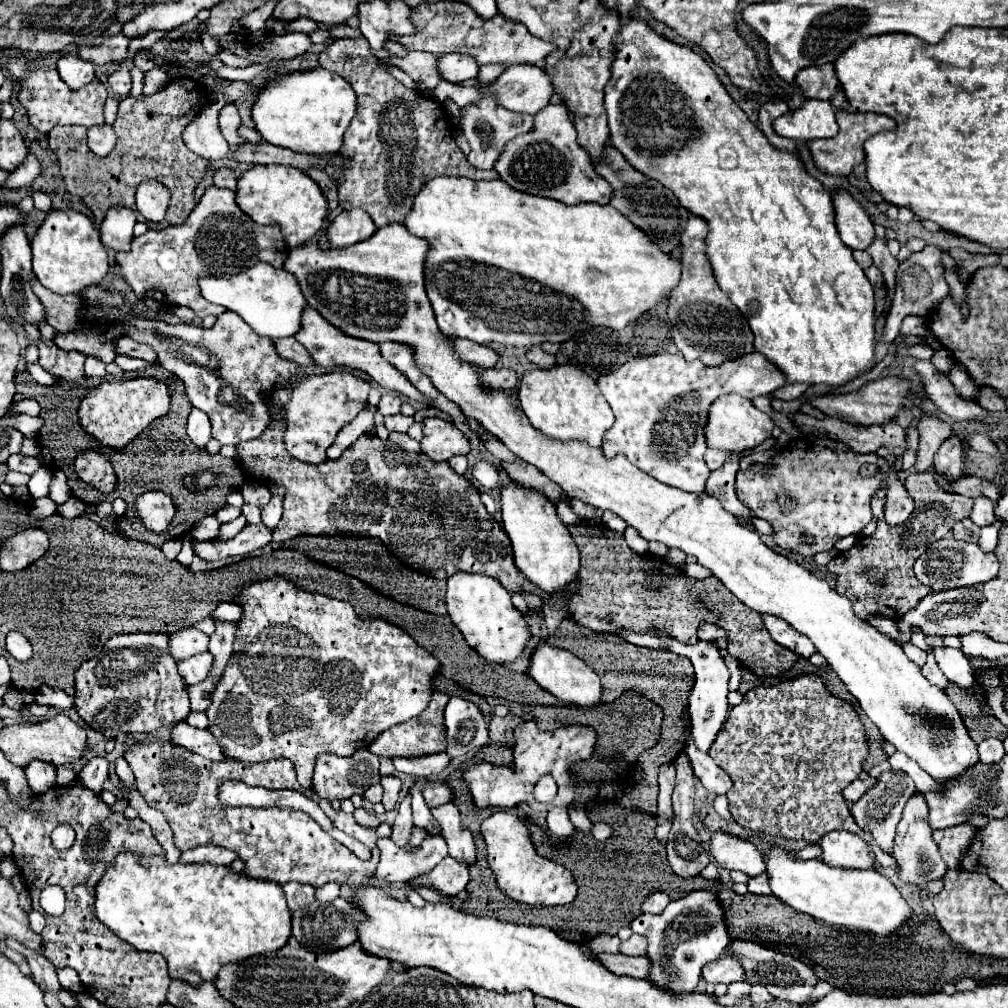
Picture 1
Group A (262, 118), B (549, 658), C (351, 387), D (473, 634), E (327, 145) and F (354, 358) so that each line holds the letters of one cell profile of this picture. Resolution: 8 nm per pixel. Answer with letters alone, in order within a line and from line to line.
A E
B
C
D
F

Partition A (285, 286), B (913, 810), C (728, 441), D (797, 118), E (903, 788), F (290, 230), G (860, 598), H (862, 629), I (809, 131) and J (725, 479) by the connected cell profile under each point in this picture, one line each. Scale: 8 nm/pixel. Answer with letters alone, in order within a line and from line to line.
A
B
C
D I
E
F
G
H
J

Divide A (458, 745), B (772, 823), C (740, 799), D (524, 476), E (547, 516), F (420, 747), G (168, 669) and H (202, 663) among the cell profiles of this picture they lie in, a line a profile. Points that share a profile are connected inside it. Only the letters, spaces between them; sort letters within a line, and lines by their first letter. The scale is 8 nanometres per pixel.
A
B C
D
E
F
G
H

